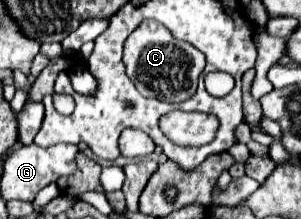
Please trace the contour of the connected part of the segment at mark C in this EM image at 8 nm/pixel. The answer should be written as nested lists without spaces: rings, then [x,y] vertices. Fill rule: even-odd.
[[[144,21],[124,45],[126,75],[144,97],[154,97],[166,103],[182,103],[196,93],[198,77],[204,71],[204,55],[186,41],[178,41],[172,33],[156,23]]]

